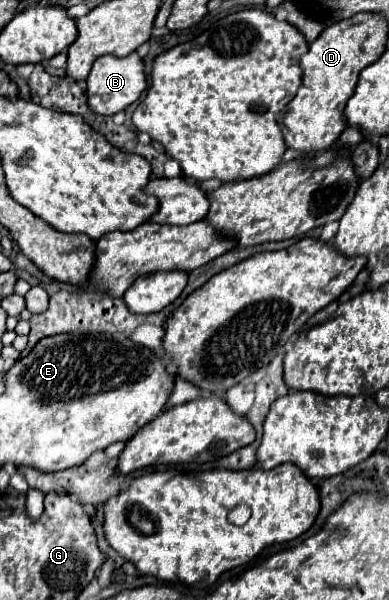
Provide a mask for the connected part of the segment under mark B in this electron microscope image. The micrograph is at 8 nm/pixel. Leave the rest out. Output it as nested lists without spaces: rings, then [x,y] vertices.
[[[135,52],[125,58],[101,56],[95,60],[95,64],[89,72],[89,78],[87,78],[87,102],[95,114],[113,116],[121,110],[125,110],[129,104],[133,104],[141,96],[145,86],[147,86],[147,82],[145,82],[143,60]]]

